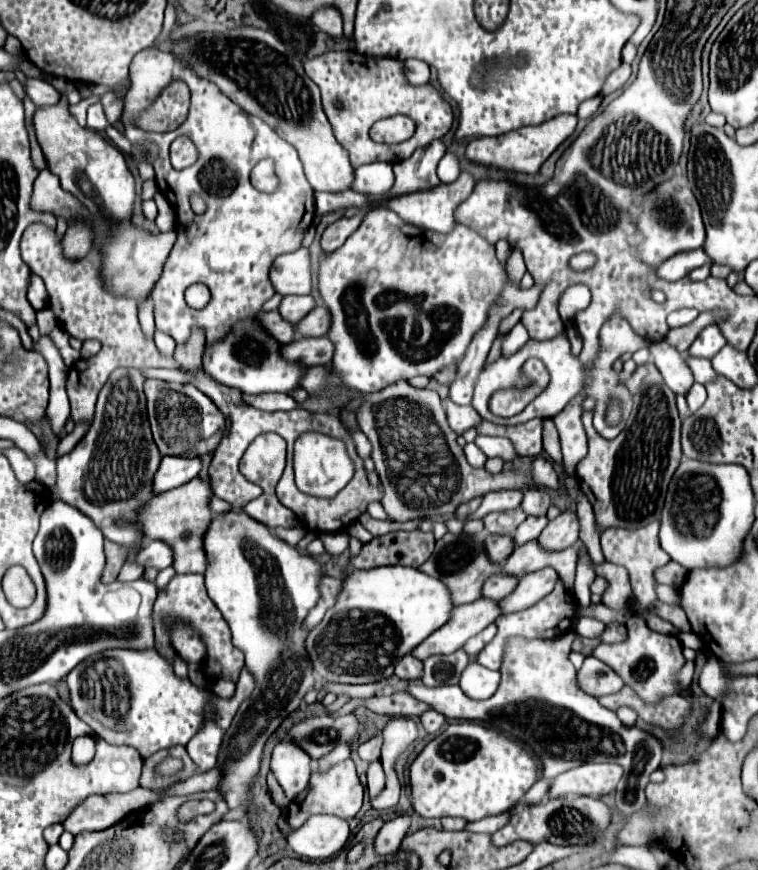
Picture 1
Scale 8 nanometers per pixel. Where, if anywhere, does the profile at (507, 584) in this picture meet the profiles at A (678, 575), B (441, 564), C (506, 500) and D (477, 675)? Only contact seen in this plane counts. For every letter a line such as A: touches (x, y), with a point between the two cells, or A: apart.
A: apart
B: touches (485, 580)
C: apart
D: apart

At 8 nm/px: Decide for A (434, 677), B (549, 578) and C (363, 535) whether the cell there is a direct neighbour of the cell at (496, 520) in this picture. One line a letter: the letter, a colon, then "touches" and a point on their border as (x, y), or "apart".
A: apart
B: apart
C: apart

